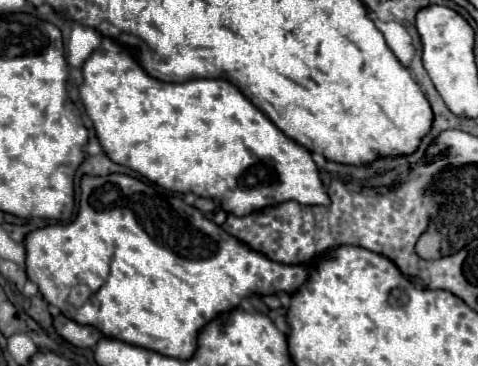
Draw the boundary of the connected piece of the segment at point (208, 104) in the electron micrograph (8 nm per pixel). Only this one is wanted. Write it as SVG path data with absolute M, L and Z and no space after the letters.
M103 37L101 45L83 63L81 73L83 83L79 85L79 97L85 113L93 121L95 135L105 155L147 177L151 183L177 193L191 191L199 197L219 199L221 207L233 215L249 215L291 199L301 205L329 205L327 191L309 151L281 133L233 83L225 79L163 83L149 77L125 47L107 37Z

